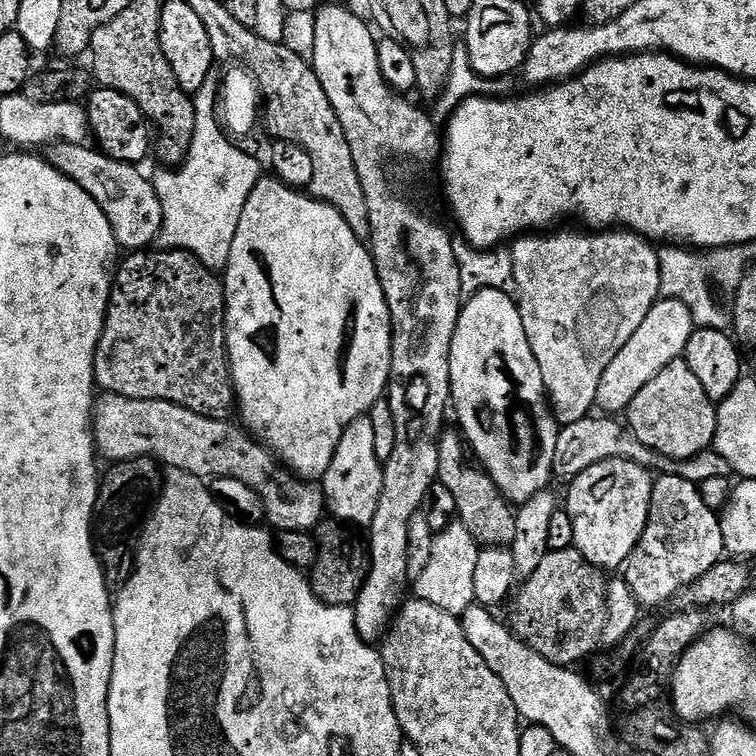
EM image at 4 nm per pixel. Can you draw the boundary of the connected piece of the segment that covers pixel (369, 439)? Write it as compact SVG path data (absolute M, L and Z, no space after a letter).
M371 415L360 416L338 442L338 450L330 462L328 472L322 477L324 499L335 519L351 522L353 525L371 525L374 510L378 510L378 498L382 494L384 469L374 450L374 426Z

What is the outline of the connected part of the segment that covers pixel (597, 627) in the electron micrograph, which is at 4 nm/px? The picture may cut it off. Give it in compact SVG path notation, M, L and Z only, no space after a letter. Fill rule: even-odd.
M575 547L549 551L546 558L542 558L538 570L534 570L534 574L527 577L521 583L524 585L520 584L515 593L516 605L512 608L512 620L510 619L511 631L552 664L576 666L579 660L586 659L595 650L596 644L601 643L601 636L606 630L608 585L604 576L605 573L594 568Z

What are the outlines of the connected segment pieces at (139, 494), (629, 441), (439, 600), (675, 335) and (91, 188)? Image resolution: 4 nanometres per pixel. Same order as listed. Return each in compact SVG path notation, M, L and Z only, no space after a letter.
M151 456L121 460L109 468L112 469L103 473L92 511L92 542L96 546L96 557L104 567L104 579L109 585L116 586L128 579L134 567L138 537L143 533L152 509L156 507L156 501L160 499L165 473Z
M589 418L582 422L574 422L561 427L558 434L558 446L554 446L554 454L552 455L553 477L559 478L561 476L564 482L570 482L575 476L582 474L582 470L607 460L632 460L643 468L655 470L657 473L665 476L686 478L687 481L695 484L704 483L714 477L729 479L733 475L730 462L726 458L722 458L714 450L703 452L692 459L672 459L669 456L658 454L654 450L650 450L642 442L638 442L638 438L632 433L632 429L625 426L621 421L620 425L616 421L619 419L600 419L604 420Z
M453 522L439 533L433 542L433 553L429 565L422 571L422 576L414 581L414 596L417 600L431 600L457 618L463 617L464 611L476 603L474 594L474 566L478 562L481 545L466 530L464 525Z
M658 300L650 314L646 314L642 326L634 330L634 338L630 338L630 342L626 342L626 346L618 350L614 362L606 366L606 374L602 374L598 382L596 408L604 411L601 412L604 414L627 413L630 402L634 402L634 394L638 394L638 390L642 390L642 386L646 386L650 378L658 378L658 374L662 374L662 370L666 370L670 362L685 355L693 329L692 312L681 300Z
M82 144L47 145L46 159L50 166L54 166L54 170L82 186L82 190L86 190L86 194L90 194L90 198L98 202L121 249L144 250L157 243L164 221L162 202L154 190L151 179L147 175L144 177L135 163L116 161L104 151Z

